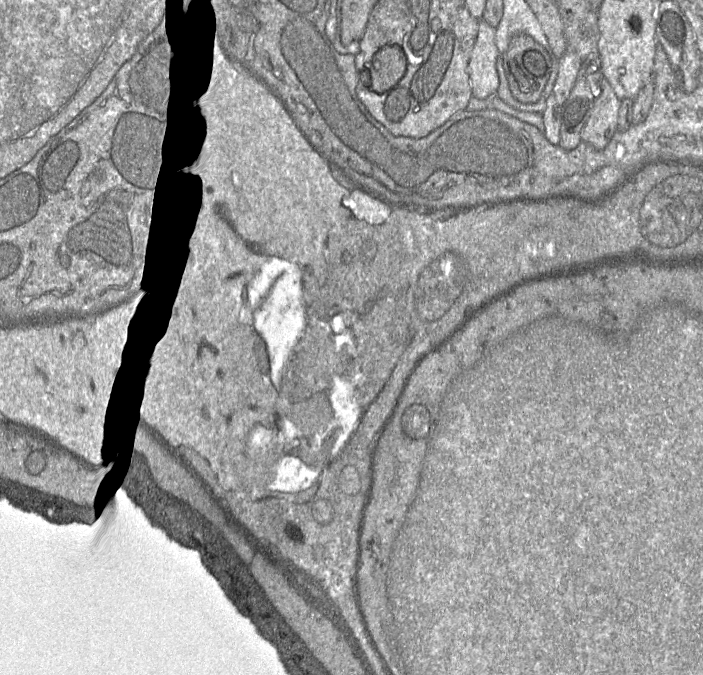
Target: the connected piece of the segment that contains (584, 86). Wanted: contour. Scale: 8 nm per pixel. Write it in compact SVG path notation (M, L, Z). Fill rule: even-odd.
M598 54L582 61L576 81L567 98L560 107L560 142L565 150L576 148L581 142L584 128L595 100L601 93L604 78Z

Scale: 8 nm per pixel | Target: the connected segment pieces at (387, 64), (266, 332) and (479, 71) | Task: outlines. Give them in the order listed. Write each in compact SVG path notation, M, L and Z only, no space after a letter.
M385 45L374 55L371 65L372 89L383 94L398 85L407 69L407 59L398 45Z
M290 268L276 279L251 316L251 323L261 338L269 362L271 382L279 392L288 363L307 327L307 308L300 268Z
M482 18L478 35L469 59L469 77L472 95L478 99L496 96L499 77L496 60L500 55L495 43L496 28Z

